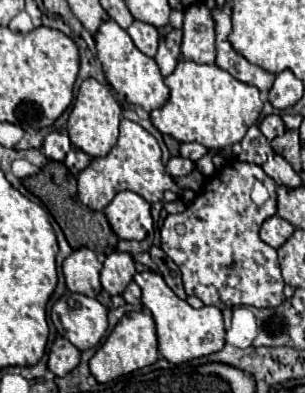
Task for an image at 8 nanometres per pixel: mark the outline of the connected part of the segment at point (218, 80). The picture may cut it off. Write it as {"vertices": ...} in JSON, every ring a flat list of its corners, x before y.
{"vertices":[[180,59,176,71,168,75,164,83,170,89,170,97,162,109,150,113,150,119,160,133,170,135,180,143,198,141,212,151,230,147,246,135,248,127,254,125,262,113,260,91,216,65,200,65]]}

